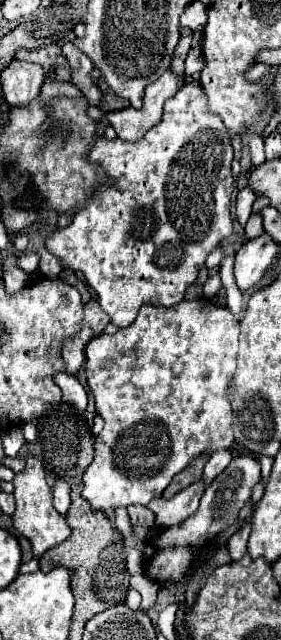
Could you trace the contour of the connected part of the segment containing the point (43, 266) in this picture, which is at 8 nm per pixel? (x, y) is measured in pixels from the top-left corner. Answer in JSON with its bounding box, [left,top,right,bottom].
[39,247,62,278]

